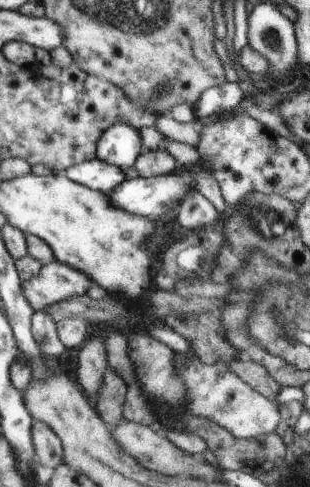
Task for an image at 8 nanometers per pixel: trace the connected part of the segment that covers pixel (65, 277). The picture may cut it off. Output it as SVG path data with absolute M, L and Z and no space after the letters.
M52 260L43 265L36 277L20 281L22 297L31 304L34 313L72 295L82 295L90 289L91 279L83 272Z

